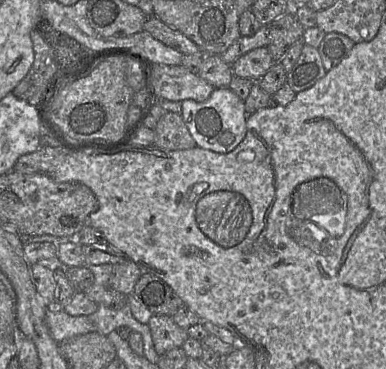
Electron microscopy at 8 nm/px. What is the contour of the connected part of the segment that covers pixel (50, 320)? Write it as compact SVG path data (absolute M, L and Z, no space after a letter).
M58 306L48 307L45 321L57 343L95 331L88 316L71 316Z

